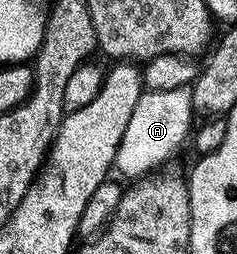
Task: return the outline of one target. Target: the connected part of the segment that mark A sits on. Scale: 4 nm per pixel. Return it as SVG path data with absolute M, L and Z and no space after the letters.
M189 88L143 92L140 103L136 103L136 111L132 111L132 119L128 119L128 131L124 131L124 139L118 148L117 172L122 172L129 179L141 179L161 170L165 166L162 164L185 141L187 144L193 117L196 117L196 110Z

